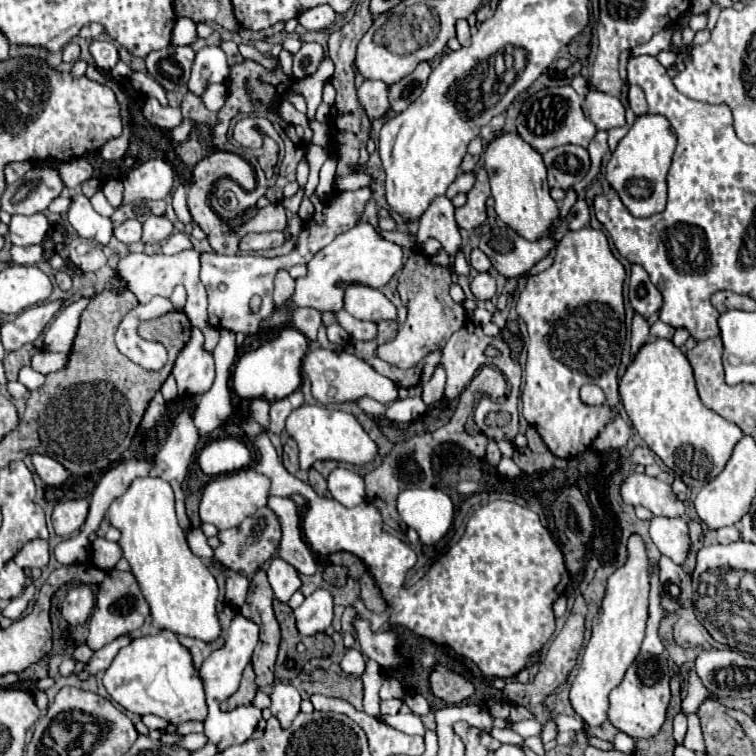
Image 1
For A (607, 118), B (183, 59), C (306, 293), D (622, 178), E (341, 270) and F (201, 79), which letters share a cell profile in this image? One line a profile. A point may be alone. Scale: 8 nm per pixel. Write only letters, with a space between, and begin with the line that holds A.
A
B
C E
D
F

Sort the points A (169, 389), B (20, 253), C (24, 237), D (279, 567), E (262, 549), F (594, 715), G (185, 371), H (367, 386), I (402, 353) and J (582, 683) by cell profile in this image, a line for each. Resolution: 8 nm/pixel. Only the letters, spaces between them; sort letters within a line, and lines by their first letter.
A
B
C
D
E
F J
G
H
I

